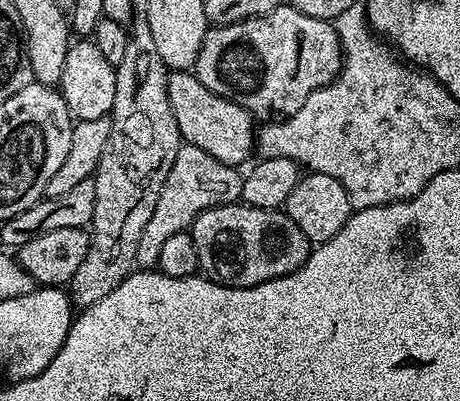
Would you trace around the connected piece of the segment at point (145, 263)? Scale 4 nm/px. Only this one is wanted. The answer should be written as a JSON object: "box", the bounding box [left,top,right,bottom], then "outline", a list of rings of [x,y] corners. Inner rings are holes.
{"box":[136,144,244,268],"outline":[[[181,144],[178,156],[174,156],[174,164],[170,164],[170,176],[166,176],[166,184],[162,184],[162,192],[158,192],[158,204],[154,204],[154,212],[146,228],[142,228],[142,240],[136,253],[137,263],[144,268],[155,267],[158,252],[162,252],[162,243],[169,236],[188,230],[204,210],[239,203],[243,184],[244,179],[237,167],[214,160],[214,156],[210,156],[210,152],[202,152],[202,148]]]}

